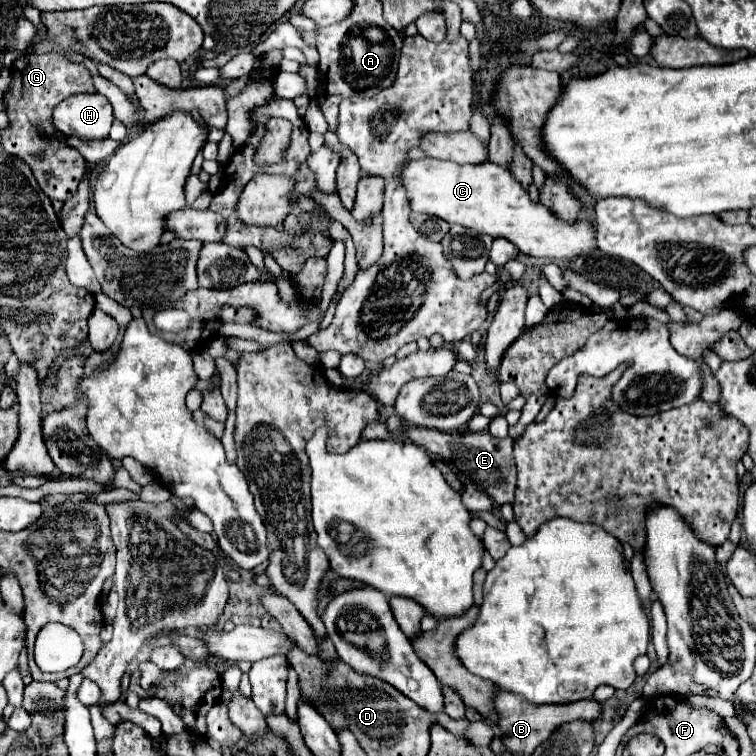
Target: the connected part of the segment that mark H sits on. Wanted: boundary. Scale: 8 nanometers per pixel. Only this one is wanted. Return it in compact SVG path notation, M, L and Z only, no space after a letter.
M81 93L61 101L53 111L55 127L65 135L79 135L85 139L109 137L113 125L113 109L107 97L99 93Z

